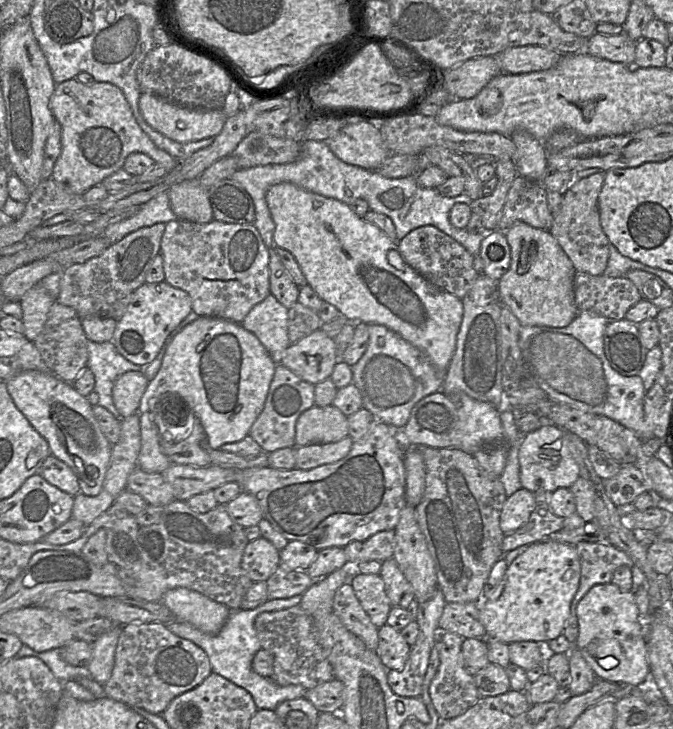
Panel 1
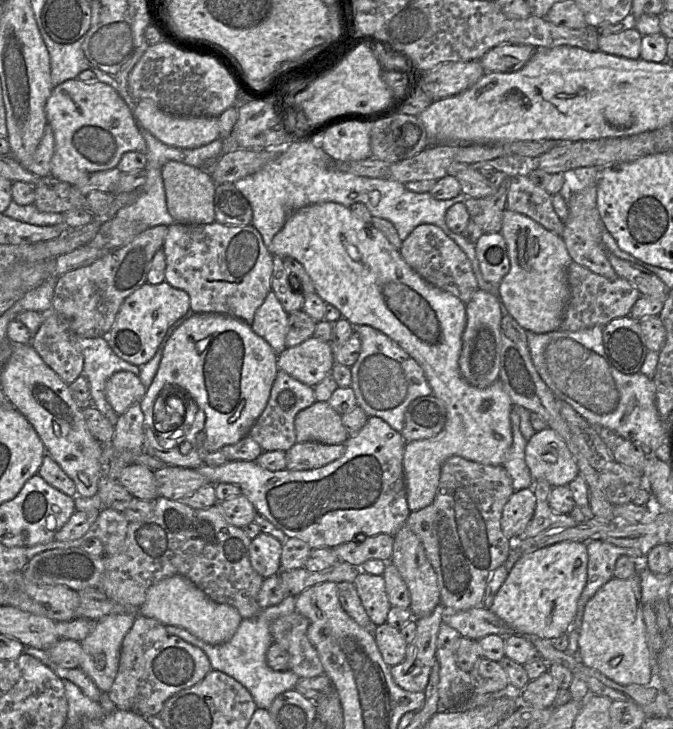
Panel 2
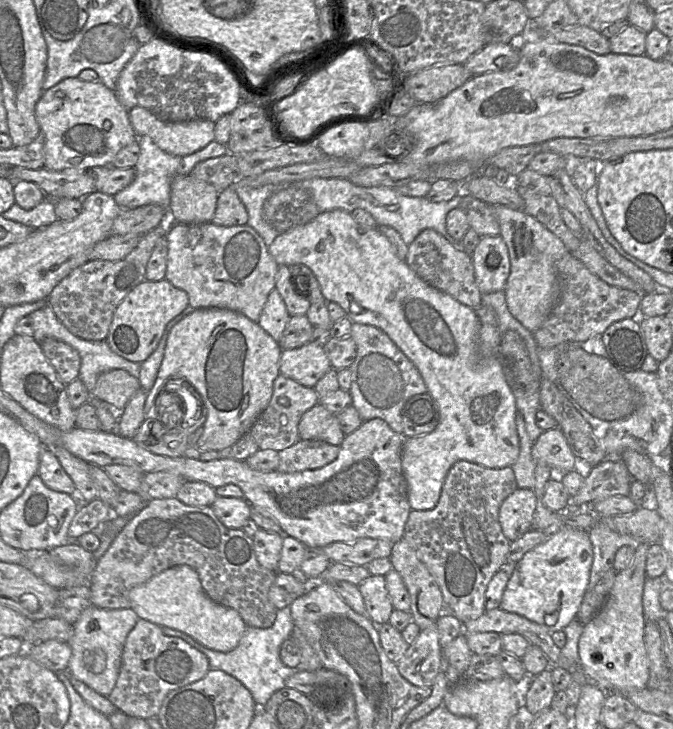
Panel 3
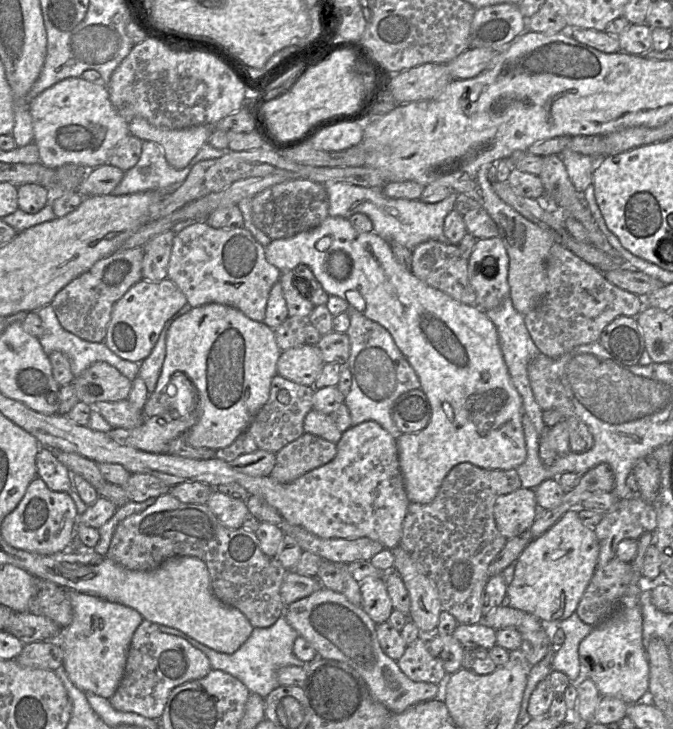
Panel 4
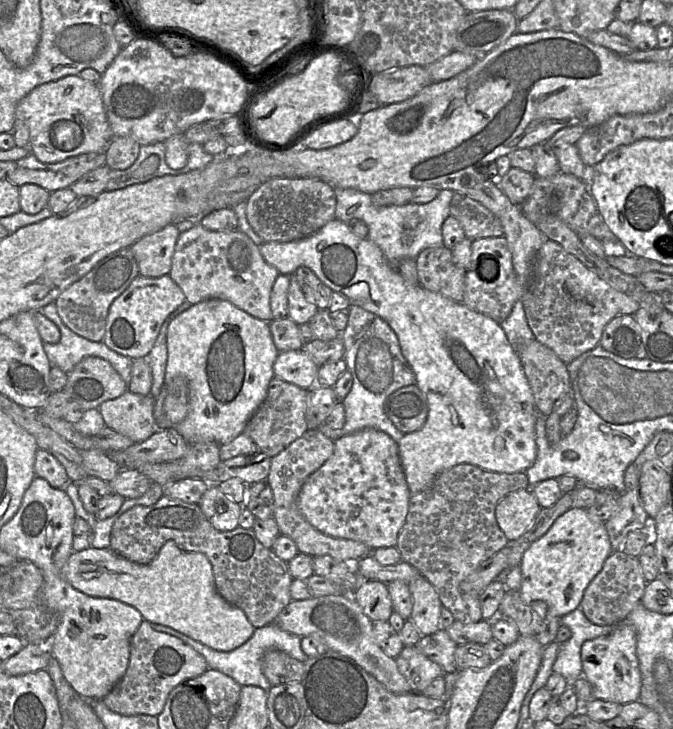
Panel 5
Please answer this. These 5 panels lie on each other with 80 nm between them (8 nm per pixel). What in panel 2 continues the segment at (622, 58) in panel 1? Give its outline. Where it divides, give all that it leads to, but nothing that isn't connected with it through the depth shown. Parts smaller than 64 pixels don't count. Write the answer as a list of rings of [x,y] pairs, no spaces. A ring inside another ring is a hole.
[[[628,24],[618,33],[599,35],[598,51],[628,59],[638,59],[642,37],[634,26]]]

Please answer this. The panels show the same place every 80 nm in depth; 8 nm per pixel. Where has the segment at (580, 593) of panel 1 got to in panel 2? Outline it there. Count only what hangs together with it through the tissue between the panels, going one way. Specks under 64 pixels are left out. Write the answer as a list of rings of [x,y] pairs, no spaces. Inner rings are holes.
[[[600,540],[589,541],[586,543],[586,547],[588,553],[587,581],[577,602],[577,612],[572,624],[572,627],[578,629],[587,602],[613,578],[617,559],[621,556],[628,556],[636,565],[639,565],[639,563],[643,563],[644,557],[639,550],[617,547]]]

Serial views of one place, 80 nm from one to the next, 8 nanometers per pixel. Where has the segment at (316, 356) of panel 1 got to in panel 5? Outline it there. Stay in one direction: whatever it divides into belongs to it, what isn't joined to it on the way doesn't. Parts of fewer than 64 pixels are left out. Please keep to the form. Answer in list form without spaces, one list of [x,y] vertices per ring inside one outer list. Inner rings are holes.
[[[300,349],[280,352],[273,369],[276,377],[309,390],[316,385],[319,366]]]

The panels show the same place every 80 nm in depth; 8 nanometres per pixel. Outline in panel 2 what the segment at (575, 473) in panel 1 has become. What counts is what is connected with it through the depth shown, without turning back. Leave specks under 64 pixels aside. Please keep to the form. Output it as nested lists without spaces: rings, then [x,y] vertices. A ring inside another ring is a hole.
[[[549,427],[527,440],[525,463],[533,481],[546,480],[552,487],[568,485],[579,474],[565,442]]]

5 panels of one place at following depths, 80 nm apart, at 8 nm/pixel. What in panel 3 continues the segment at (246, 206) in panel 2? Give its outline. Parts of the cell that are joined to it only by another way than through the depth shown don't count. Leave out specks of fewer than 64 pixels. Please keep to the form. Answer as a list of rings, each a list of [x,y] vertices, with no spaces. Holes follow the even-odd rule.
[[[234,183],[219,191],[212,223],[220,226],[247,225],[248,213],[235,191]]]

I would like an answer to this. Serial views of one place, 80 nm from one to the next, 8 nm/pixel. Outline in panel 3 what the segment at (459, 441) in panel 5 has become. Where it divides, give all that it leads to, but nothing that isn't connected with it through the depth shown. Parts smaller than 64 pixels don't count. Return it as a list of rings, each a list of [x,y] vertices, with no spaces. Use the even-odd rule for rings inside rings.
[[[341,209],[321,212],[310,222],[278,234],[268,247],[268,251],[278,265],[291,266],[303,264],[307,266],[317,279],[321,292],[327,302],[335,302],[341,306],[346,313],[346,317],[348,317],[352,323],[372,325],[385,332],[420,372],[428,393],[438,405],[439,422],[436,428],[428,434],[404,438],[402,446],[402,470],[407,486],[408,502],[412,510],[431,510],[437,505],[445,477],[449,469],[457,461],[465,460],[486,468],[496,469],[511,467],[516,462],[519,456],[520,446],[515,422],[515,415],[517,412],[515,396],[505,380],[499,361],[499,349],[498,356],[484,355],[482,353],[482,342],[479,341],[478,337],[480,322],[475,313],[475,309],[460,303],[449,294],[426,283],[407,265],[406,261],[397,257],[391,243],[378,228],[364,228],[354,221],[349,212]]]

